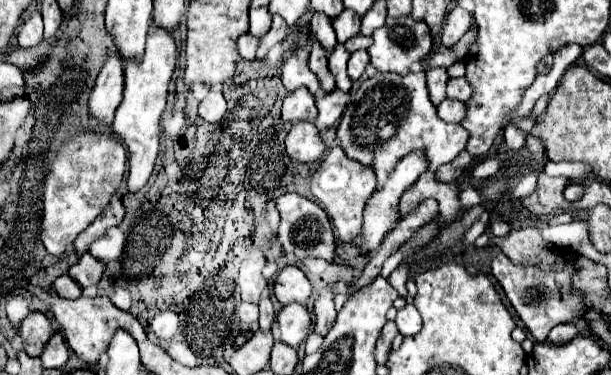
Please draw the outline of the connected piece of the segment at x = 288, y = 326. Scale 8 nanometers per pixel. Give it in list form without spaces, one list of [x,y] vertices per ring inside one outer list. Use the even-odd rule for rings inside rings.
[[[290,303],[282,307],[282,311],[276,315],[276,323],[280,329],[280,339],[290,347],[298,347],[312,329],[310,313],[300,303]]]

